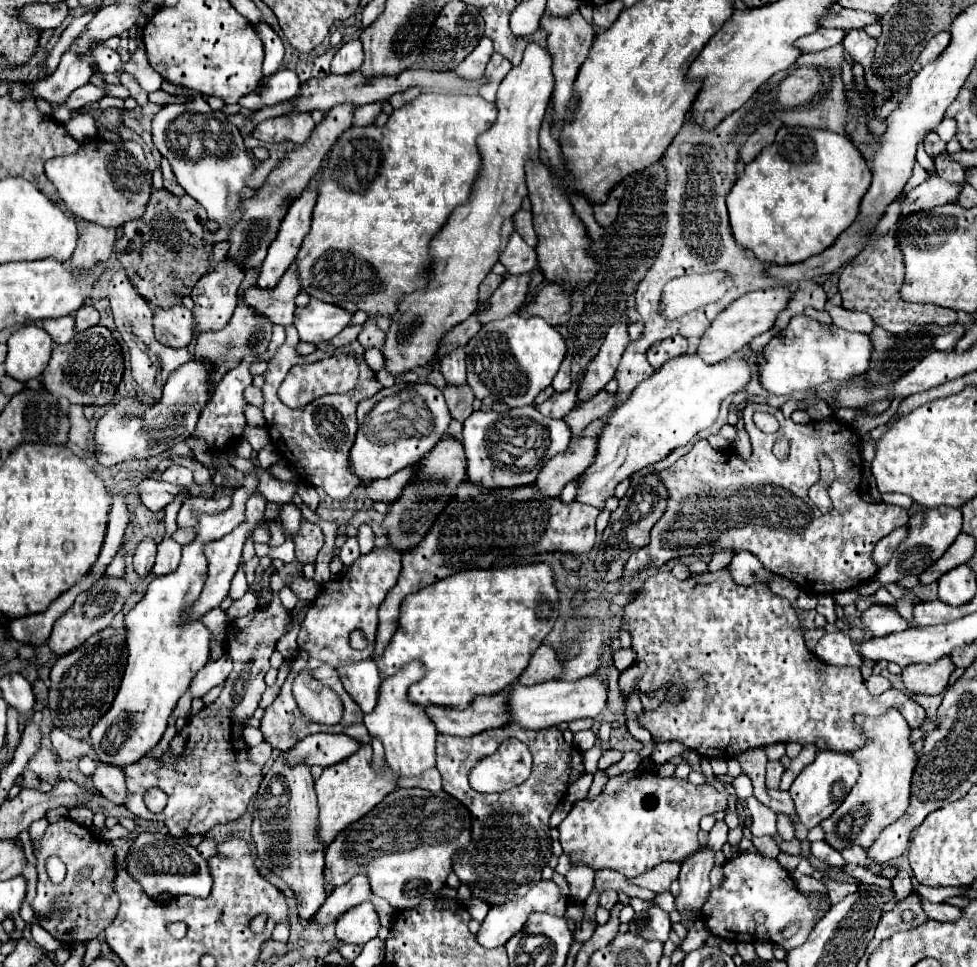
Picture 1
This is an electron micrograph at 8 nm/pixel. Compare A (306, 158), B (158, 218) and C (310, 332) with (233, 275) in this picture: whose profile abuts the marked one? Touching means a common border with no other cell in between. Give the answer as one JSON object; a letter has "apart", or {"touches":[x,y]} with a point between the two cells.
{"A":{"touches":[237,262]},"B":{"touches":[196,283]},"C":"apart"}

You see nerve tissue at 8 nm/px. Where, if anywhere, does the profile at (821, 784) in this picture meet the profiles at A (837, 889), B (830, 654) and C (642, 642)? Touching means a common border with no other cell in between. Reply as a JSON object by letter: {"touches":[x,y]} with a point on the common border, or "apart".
{"A":"apart","B":"apart","C":{"touches":[838,752]}}

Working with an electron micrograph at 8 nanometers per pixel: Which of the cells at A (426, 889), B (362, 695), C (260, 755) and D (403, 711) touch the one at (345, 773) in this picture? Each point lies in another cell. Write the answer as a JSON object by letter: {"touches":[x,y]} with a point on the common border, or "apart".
{"A":{"touches":[360,817]},"B":"apart","C":"apart","D":{"touches":[391,771]}}

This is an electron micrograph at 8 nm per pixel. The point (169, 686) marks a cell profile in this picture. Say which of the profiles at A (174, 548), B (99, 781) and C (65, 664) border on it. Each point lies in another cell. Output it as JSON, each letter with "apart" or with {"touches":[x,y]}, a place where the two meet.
{"A":{"touches":[176,567]},"B":{"touches":[109,763]},"C":{"touches":[118,687]}}

